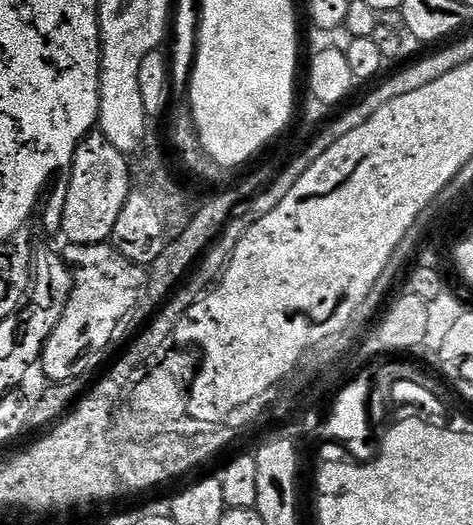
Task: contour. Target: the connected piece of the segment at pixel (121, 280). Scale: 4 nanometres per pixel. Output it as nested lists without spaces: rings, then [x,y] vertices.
[[[65,244],[63,248],[63,259],[72,270],[72,290],[62,311],[62,319],[58,319],[50,339],[46,339],[40,352],[38,369],[48,376],[49,382],[83,378],[92,360],[107,345],[113,344],[114,327],[118,327],[134,303],[140,301],[146,280],[145,270],[132,261],[125,261],[124,256],[111,244]]]

